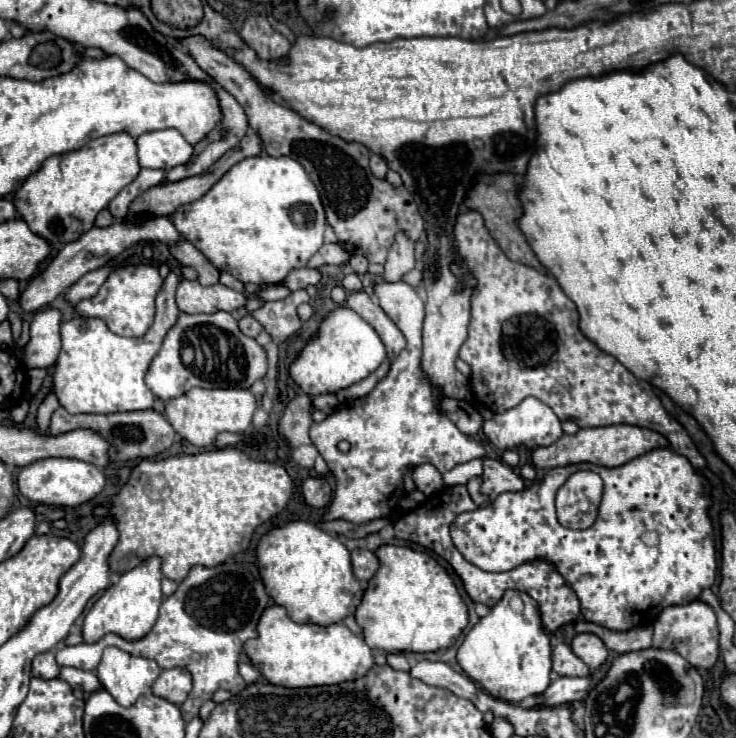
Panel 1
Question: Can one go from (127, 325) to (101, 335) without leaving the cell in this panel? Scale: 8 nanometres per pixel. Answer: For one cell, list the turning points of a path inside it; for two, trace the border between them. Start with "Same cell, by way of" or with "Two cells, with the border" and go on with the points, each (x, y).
Two cells, with the border (78, 315), (101, 318), (109, 327), (109, 330), (119, 336), (145, 336), (149, 328), (154, 324), (156, 316), (155, 300), (163, 287), (164, 279)

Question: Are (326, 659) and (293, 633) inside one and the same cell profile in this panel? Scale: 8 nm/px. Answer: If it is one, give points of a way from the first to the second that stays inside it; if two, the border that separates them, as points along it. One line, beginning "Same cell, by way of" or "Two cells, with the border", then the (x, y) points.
Same cell, by way of (304, 652)

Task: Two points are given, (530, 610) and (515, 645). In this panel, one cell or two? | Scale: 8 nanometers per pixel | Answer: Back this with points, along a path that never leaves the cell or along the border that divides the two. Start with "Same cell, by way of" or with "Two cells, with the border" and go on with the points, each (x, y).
Same cell, by way of (534, 626), (512, 644)

